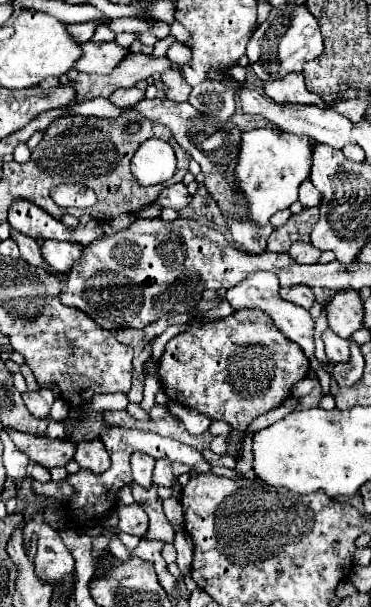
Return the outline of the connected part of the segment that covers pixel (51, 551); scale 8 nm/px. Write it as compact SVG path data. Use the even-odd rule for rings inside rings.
M30 519L23 528L24 546L30 547L33 538L37 539L37 556L35 556L35 570L37 576L51 582L53 588L59 586L59 580L67 574L73 574L75 560L67 546L63 544L57 530L49 524Z

